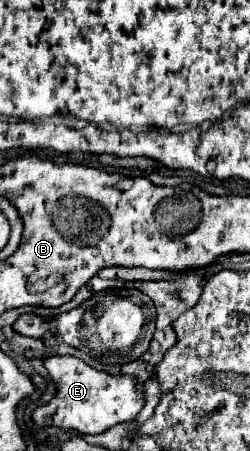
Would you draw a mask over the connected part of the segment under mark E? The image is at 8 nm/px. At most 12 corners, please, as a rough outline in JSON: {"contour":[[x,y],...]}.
{"contour":[[75,357],[43,365],[57,393],[37,427],[99,435],[143,407],[135,377]]}

